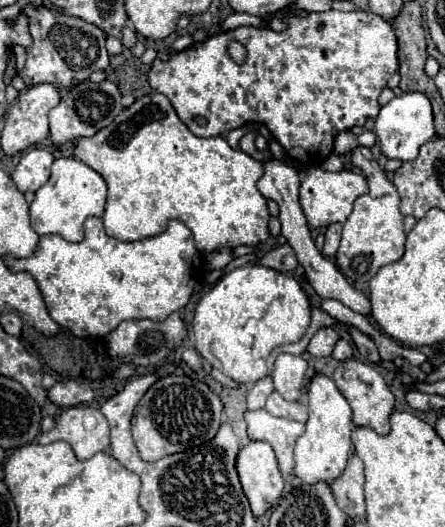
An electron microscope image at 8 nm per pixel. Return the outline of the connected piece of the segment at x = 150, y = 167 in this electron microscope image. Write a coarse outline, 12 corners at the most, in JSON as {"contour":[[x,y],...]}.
{"contour":[[162,93],[74,157],[108,185],[106,235],[182,221],[200,253],[260,245],[263,164],[198,139]]}

